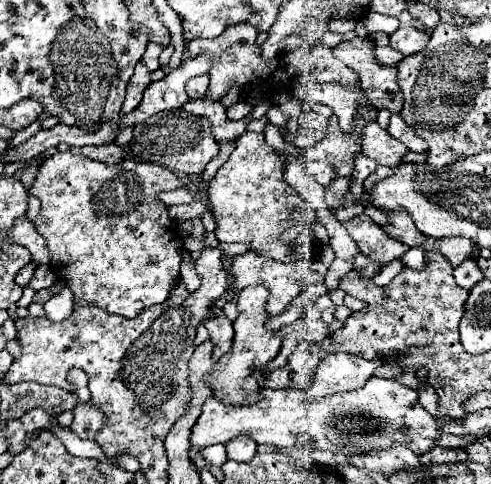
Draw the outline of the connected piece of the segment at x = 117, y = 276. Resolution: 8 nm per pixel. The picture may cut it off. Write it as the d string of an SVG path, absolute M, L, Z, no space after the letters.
M56 151L54 155L50 155L48 159L44 159L44 163L40 165L40 173L30 189L32 195L36 195L42 201L40 213L34 219L34 225L38 229L38 233L46 239L46 247L50 251L50 263L54 273L58 273L58 277L62 277L62 281L68 285L68 289L74 293L74 299L78 305L88 305L88 303L96 303L100 309L132 319L136 317L142 309L152 307L156 303L162 303L168 299L172 283L176 283L176 279L180 279L180 237L182 231L176 229L176 223L170 219L168 215L168 207L158 199L160 191L168 191L168 189L176 189L182 187L182 181L166 167L154 165L154 163L144 163L144 161L134 161L134 159L124 159L120 165L104 165L98 161L92 161L88 157L80 157L80 155L72 155L70 151Z

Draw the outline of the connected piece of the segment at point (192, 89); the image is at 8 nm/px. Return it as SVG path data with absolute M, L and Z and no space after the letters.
M200 75L200 77L192 77L186 85L186 93L190 99L202 99L208 91L210 85L210 77L208 75Z

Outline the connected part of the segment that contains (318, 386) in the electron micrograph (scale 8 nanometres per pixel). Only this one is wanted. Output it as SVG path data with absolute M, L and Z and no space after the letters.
M332 353L326 357L316 371L316 381L310 387L314 397L330 397L342 391L354 391L366 385L374 371L382 365L382 359L366 361L360 355Z

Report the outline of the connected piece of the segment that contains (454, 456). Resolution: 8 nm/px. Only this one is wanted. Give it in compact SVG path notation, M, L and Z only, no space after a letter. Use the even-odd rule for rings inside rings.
M434 447L428 453L424 453L420 457L422 467L432 467L432 465L440 465L440 463L456 463L456 461L466 461L468 453L464 449L442 449L442 447ZM460 457L460 459L458 459Z

